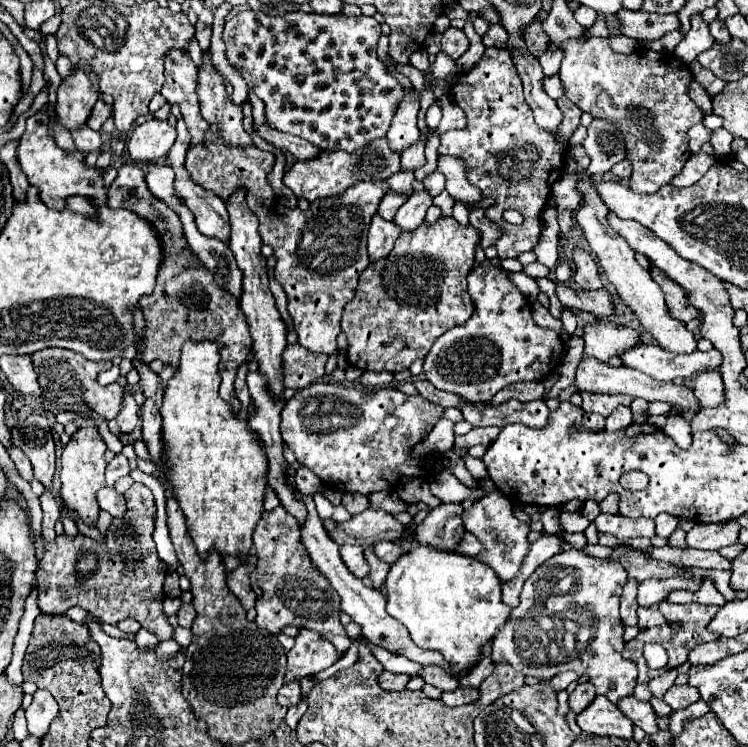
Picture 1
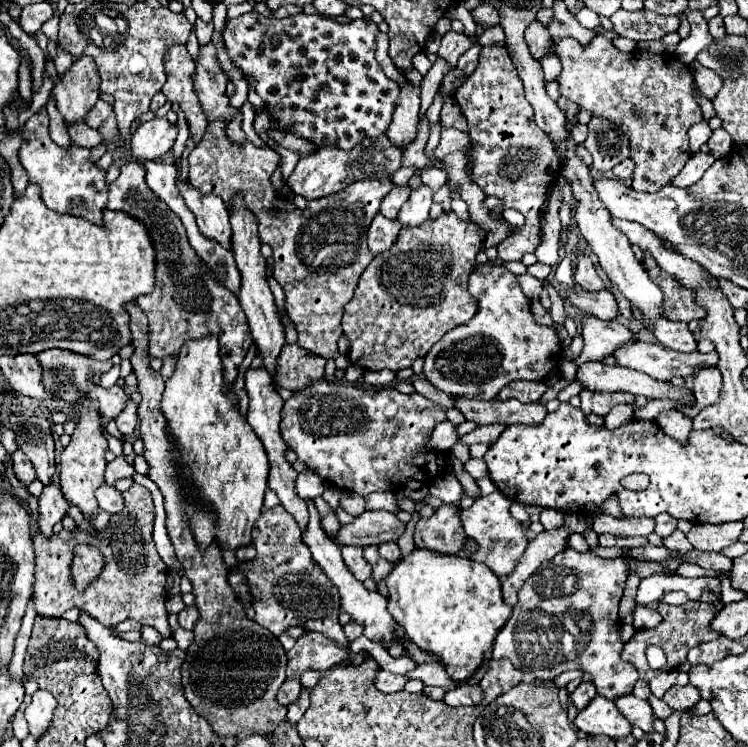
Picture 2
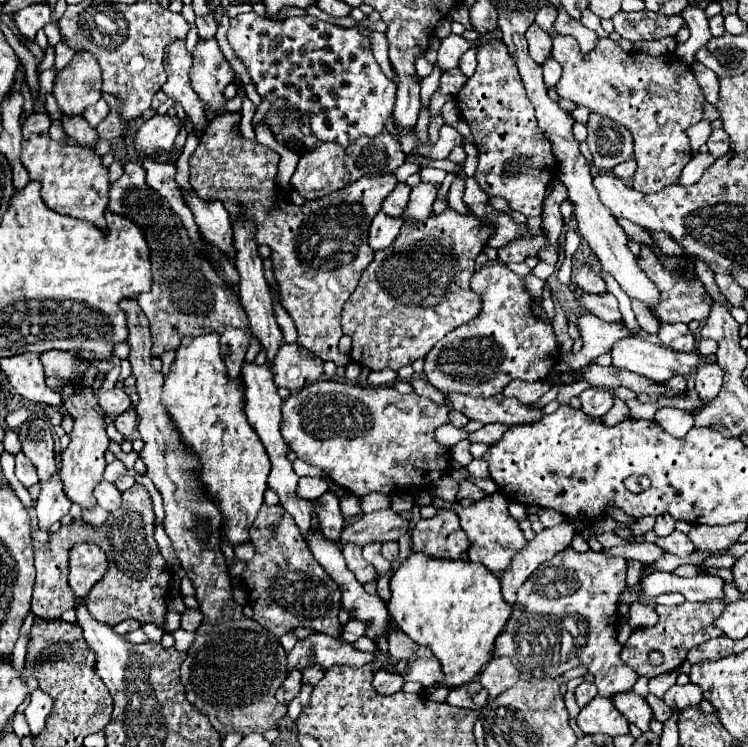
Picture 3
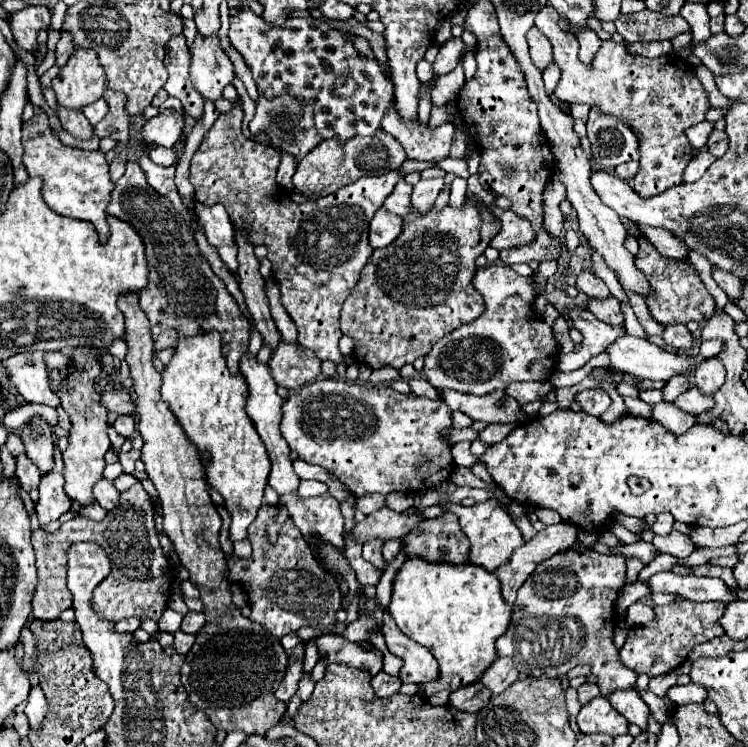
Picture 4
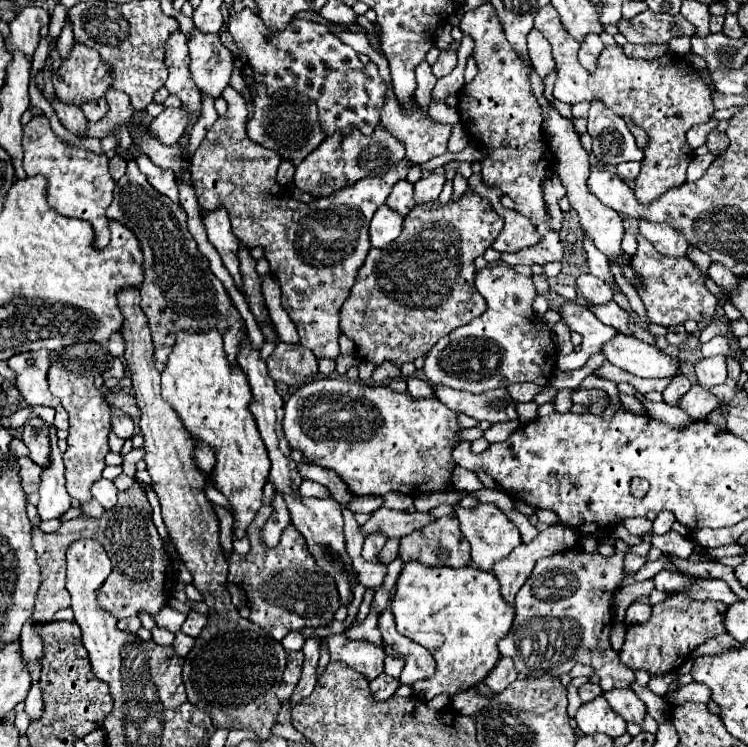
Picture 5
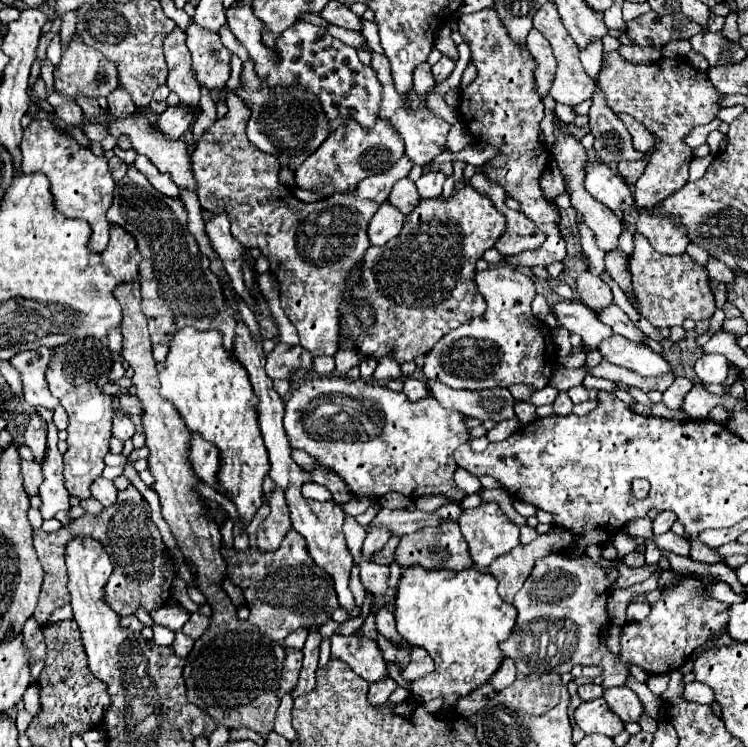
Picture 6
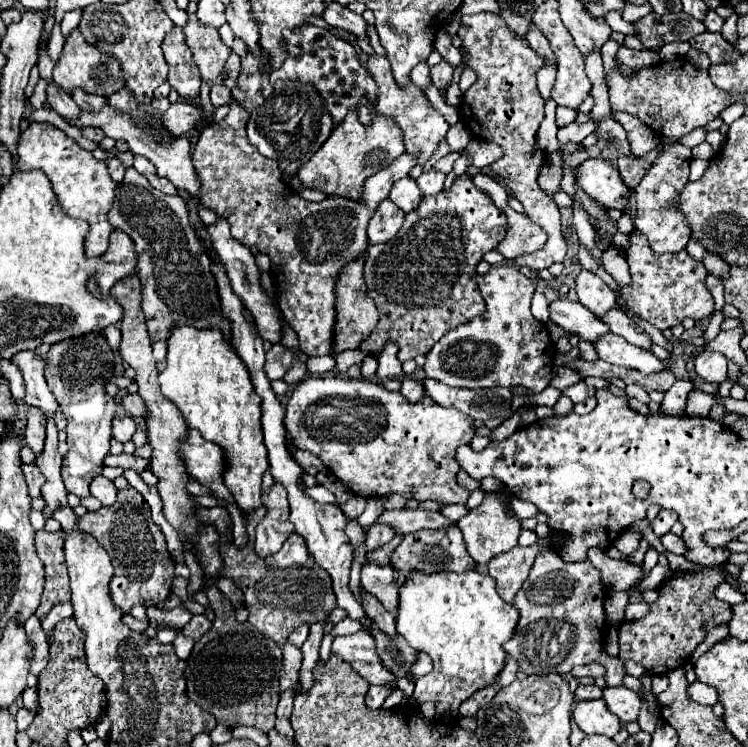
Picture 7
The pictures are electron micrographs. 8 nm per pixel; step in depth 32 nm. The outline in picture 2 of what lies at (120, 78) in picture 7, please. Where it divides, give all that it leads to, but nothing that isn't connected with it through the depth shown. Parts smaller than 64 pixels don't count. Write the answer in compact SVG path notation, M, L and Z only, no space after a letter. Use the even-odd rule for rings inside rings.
M80 56L64 74L58 74L52 94L66 122L82 120L100 98L100 74L92 56Z

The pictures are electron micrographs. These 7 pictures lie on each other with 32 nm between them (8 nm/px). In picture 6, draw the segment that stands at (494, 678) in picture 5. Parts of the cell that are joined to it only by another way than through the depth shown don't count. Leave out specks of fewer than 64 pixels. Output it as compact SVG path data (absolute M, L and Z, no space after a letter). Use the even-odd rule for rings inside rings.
M504 658L504 664L500 666L500 670L496 672L496 676L492 676L492 686L496 690L504 690L506 686L510 686L516 680L516 664L512 658Z

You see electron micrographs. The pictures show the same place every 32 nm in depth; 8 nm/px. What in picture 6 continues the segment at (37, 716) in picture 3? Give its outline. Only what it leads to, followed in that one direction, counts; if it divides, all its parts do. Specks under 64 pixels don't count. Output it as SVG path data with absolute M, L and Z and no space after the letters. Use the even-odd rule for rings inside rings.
M30 686L30 688L24 692L22 702L24 702L24 708L26 708L32 716L36 716L36 714L40 712L40 690L38 690L38 686Z

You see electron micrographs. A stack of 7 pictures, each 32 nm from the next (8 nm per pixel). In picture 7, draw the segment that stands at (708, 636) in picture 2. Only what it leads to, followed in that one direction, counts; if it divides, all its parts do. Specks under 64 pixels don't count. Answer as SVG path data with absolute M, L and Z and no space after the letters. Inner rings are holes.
M704 566L696 572L684 572L670 576L658 586L658 600L650 604L650 612L632 622L622 622L618 628L620 660L634 660L646 668L650 676L666 674L688 662L696 646L706 638L708 630L720 622L732 620L732 606L718 600L714 590L724 582L724 574L712 566Z

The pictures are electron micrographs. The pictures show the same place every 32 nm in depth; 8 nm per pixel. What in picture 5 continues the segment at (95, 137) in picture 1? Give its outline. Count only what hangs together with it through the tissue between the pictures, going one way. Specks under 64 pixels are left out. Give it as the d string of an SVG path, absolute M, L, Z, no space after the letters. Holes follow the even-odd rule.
M52 96L50 104L54 106L60 122L62 122L70 132L74 132L74 134L78 132L78 134L86 136L86 124L88 124L88 120L84 118L84 112L80 112L78 106L66 104L66 102L58 100L58 96Z

